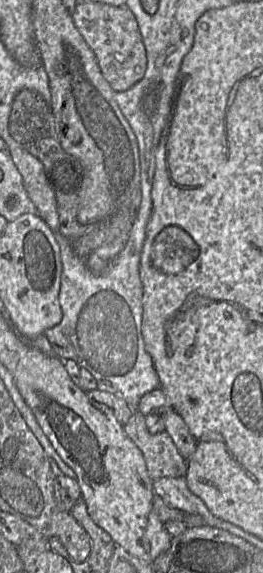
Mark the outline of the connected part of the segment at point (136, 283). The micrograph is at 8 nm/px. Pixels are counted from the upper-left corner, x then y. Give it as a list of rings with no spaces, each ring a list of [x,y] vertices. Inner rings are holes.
[[[141,197],[138,213],[124,249],[101,275],[94,275],[90,272],[86,261],[75,254],[71,242],[59,230],[53,231],[60,247],[62,261],[59,302],[63,319],[60,324],[48,329],[44,335],[36,337],[21,335],[21,339],[30,347],[47,355],[56,355],[62,360],[74,360],[81,368],[87,369],[94,376],[97,381],[97,389],[124,399],[135,410],[145,394],[160,386],[158,374],[152,357],[145,348],[142,335],[143,284],[140,278],[140,258],[148,224],[147,212],[148,199]]]

